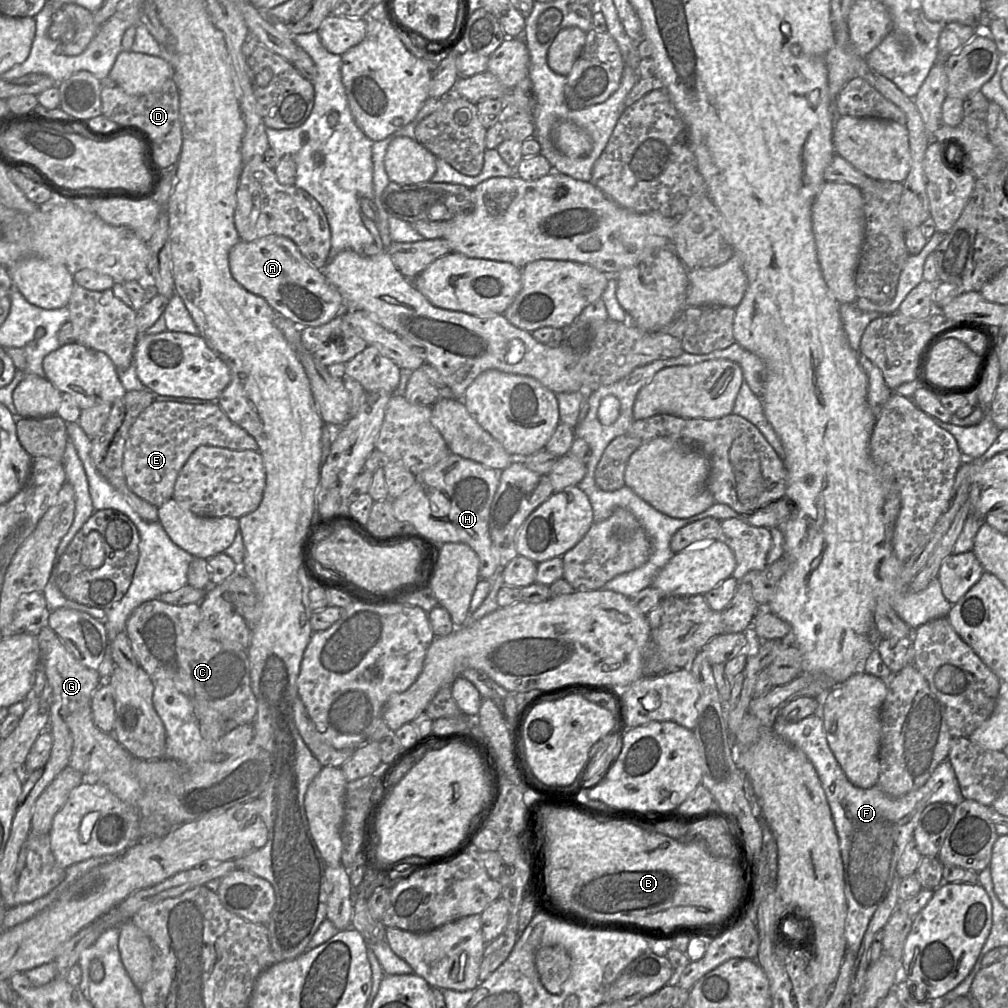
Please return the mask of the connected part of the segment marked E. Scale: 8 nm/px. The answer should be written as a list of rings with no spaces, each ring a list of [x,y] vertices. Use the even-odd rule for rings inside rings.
[[[153,402],[129,429],[123,458],[123,472],[129,488],[159,508],[173,497],[177,477],[192,453],[200,446],[235,451],[258,451],[256,440],[233,423],[217,402],[184,404]]]

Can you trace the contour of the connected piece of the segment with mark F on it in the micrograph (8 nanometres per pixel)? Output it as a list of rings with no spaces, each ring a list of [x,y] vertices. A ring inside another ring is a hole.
[[[779,713],[773,729],[807,756],[825,792],[843,862],[847,952],[856,954],[871,917],[892,886],[899,857],[912,839],[922,811],[932,803],[943,802],[956,806],[964,799],[957,778],[951,764],[945,760],[934,769],[921,787],[905,795],[892,797],[877,784],[864,789],[854,786],[848,780],[828,745],[820,713],[794,723],[784,720]]]

